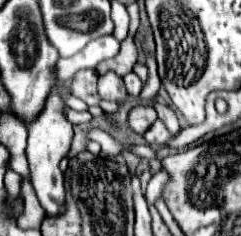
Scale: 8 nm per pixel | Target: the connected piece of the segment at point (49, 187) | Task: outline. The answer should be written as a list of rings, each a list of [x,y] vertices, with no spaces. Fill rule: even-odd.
[[[68,78],[64,82],[58,82],[58,88],[50,92],[48,100],[46,100],[46,108],[40,112],[40,116],[28,126],[28,148],[26,148],[26,156],[28,156],[28,164],[30,164],[30,178],[36,190],[36,196],[42,204],[42,208],[46,210],[48,216],[58,216],[64,210],[64,174],[60,172],[58,164],[60,160],[68,154],[70,150],[70,142],[72,142],[72,124],[68,122],[64,110],[66,110],[66,100],[60,94],[60,88],[70,94],[70,82],[74,78]]]

